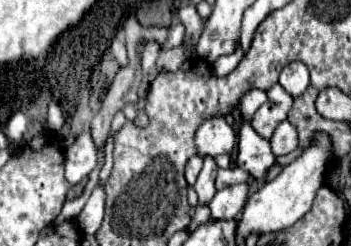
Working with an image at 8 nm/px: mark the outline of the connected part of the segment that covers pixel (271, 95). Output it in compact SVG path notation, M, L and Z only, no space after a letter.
M280 83L272 85L268 89L268 101L262 103L254 113L254 119L252 119L254 131L266 141L270 141L272 133L276 131L276 125L280 121L286 121L290 107L292 107L292 97L284 91L284 87Z

